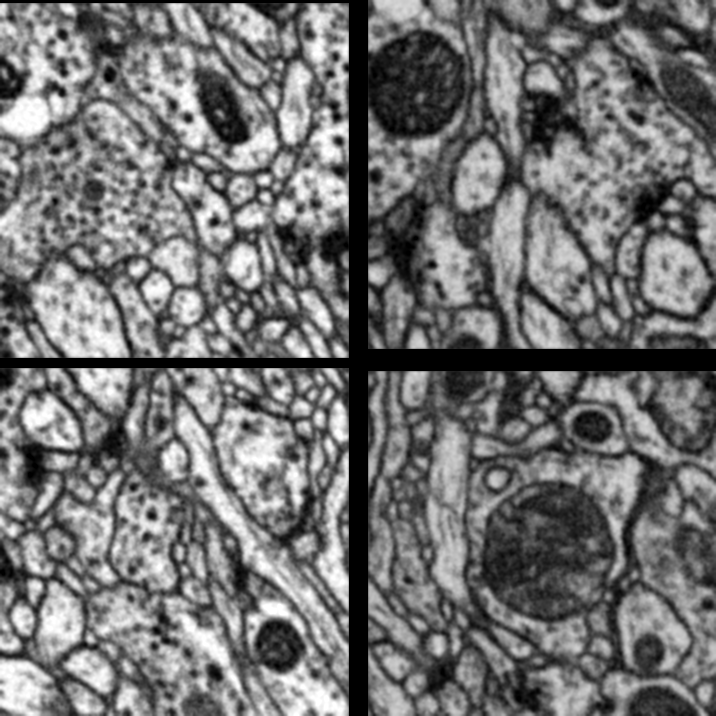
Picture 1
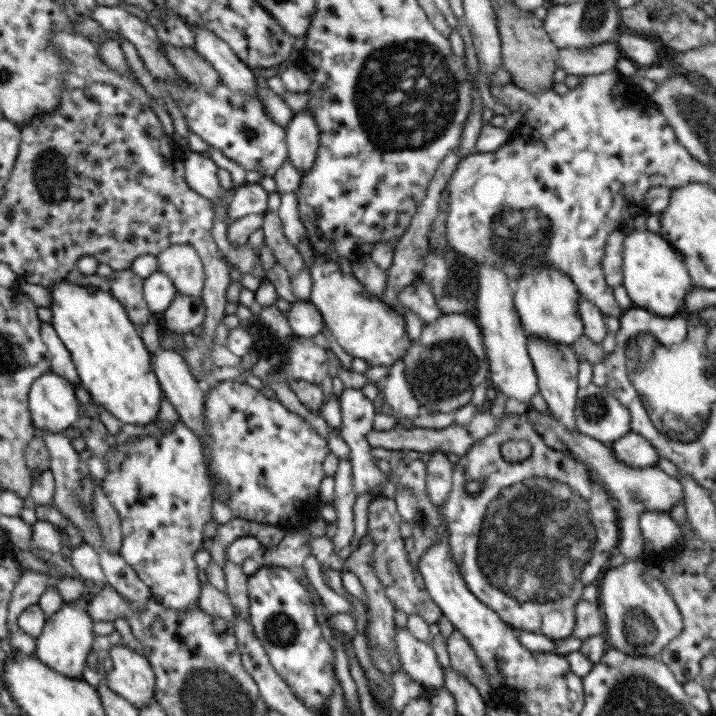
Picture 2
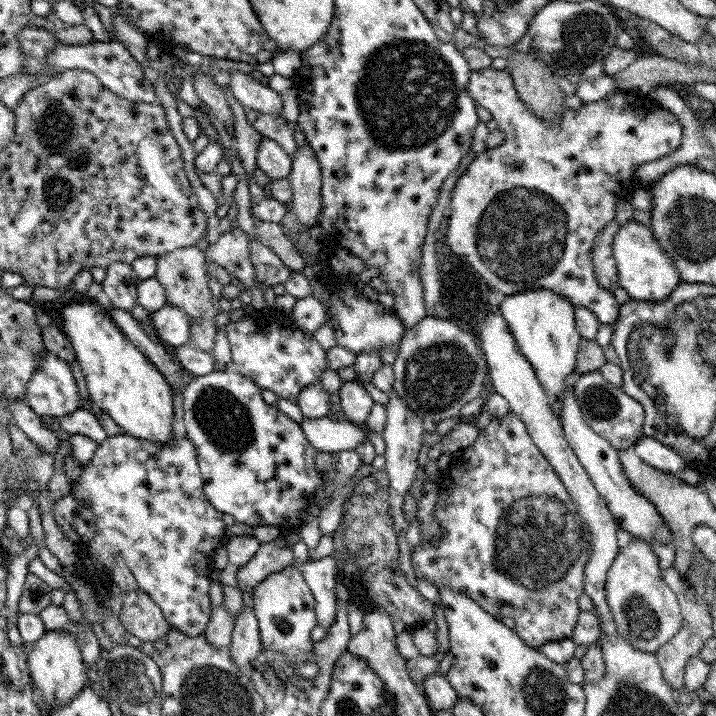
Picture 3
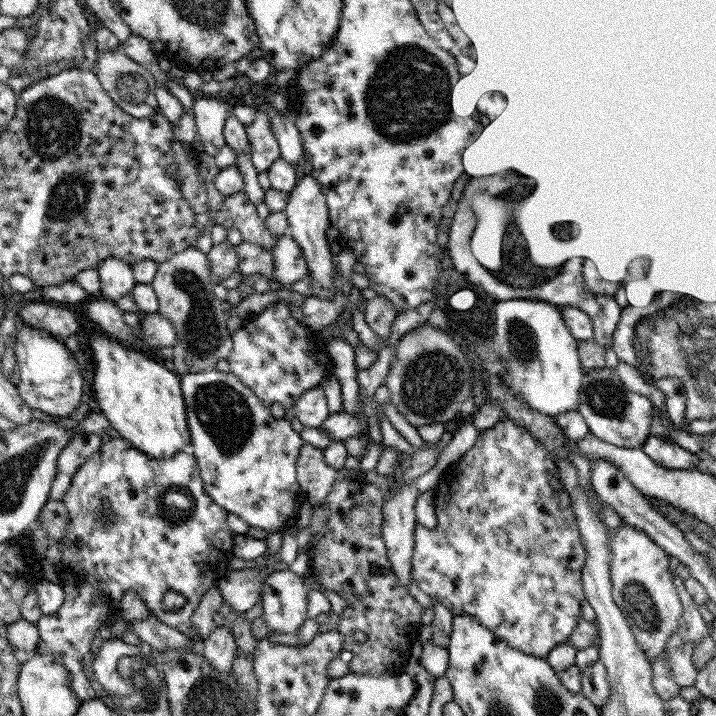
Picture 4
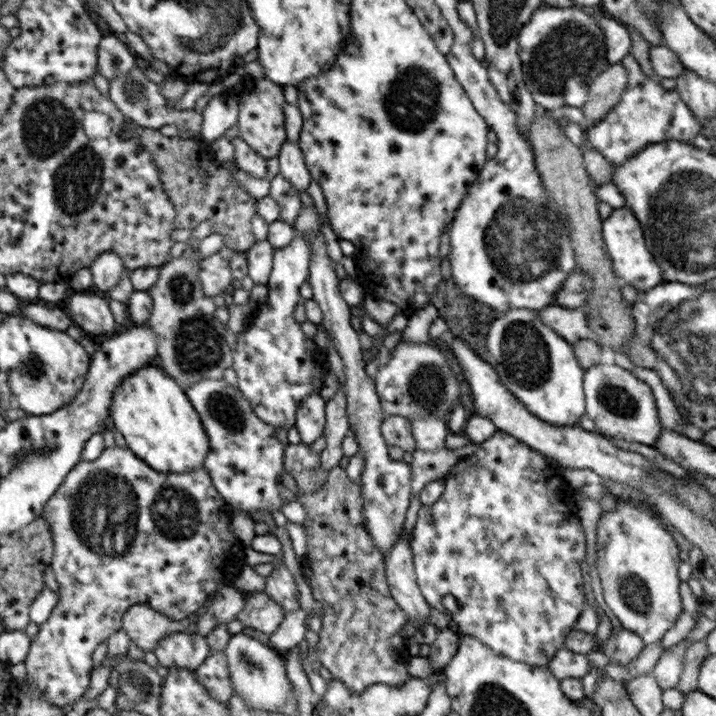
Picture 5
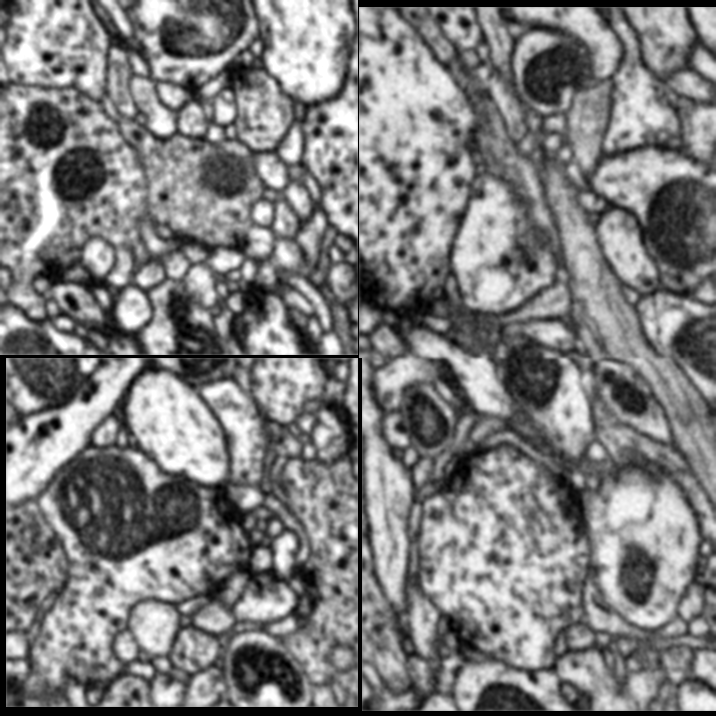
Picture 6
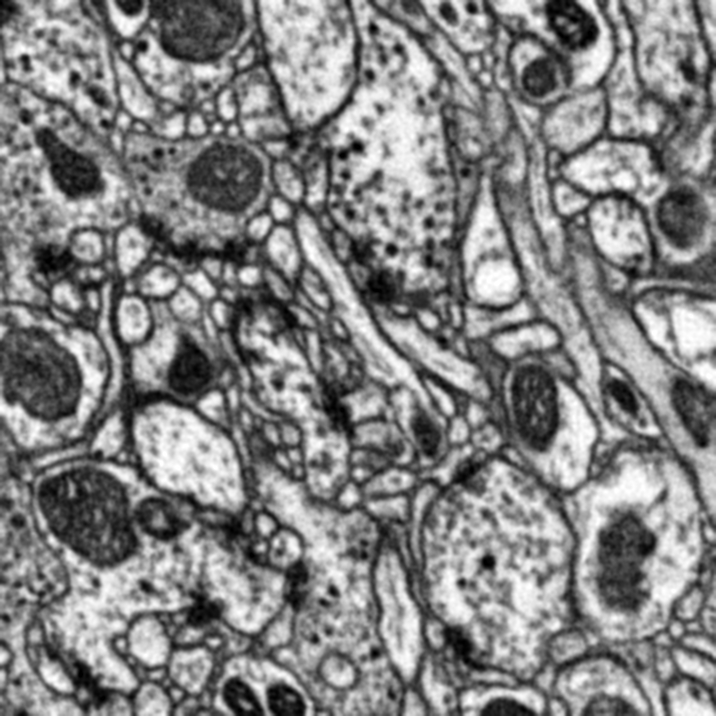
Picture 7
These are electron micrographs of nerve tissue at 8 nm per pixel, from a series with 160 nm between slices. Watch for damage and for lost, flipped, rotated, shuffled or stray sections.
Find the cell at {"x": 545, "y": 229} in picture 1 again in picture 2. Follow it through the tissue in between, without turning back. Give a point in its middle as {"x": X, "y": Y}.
{"x": 547, "y": 302}

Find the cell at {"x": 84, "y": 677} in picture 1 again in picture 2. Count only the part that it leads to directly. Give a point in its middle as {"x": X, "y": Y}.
{"x": 130, "y": 675}

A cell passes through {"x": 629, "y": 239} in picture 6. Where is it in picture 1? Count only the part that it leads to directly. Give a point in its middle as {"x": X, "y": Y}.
{"x": 674, "y": 279}

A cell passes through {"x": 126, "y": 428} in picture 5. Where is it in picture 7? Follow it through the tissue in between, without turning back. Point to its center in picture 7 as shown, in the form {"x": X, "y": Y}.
{"x": 181, "y": 453}

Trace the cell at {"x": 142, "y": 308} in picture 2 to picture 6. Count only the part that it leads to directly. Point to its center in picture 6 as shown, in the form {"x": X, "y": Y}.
{"x": 97, "y": 255}

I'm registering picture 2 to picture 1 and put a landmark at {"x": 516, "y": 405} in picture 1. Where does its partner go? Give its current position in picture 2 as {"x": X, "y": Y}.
{"x": 506, "y": 393}

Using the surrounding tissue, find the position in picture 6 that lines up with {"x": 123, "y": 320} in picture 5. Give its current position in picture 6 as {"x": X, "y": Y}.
{"x": 122, "y": 316}

